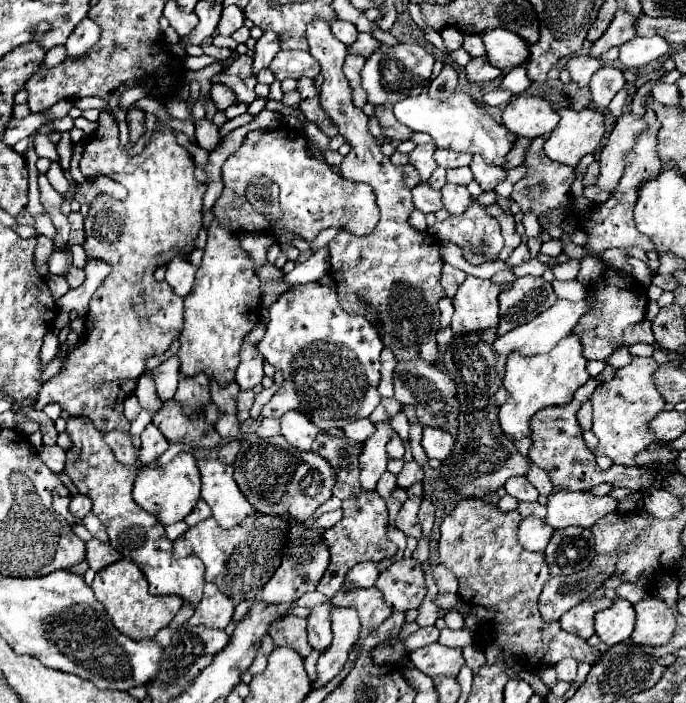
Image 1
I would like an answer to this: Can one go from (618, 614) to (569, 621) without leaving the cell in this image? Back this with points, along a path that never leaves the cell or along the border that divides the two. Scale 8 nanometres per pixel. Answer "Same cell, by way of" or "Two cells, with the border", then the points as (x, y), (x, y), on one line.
Two cells, with the border (595, 633), (594, 616), (598, 612), (606, 610), (606, 608), (611, 608), (613, 601)

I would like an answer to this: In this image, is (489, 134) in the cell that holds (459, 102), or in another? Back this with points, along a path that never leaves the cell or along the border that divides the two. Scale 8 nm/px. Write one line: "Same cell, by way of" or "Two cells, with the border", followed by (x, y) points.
Same cell, by way of (488, 127)

